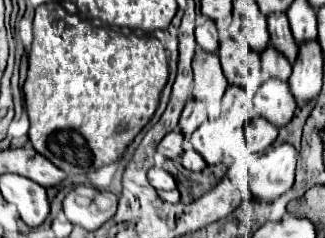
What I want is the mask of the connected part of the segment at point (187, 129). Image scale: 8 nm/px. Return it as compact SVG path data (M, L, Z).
M189 99L187 105L185 105L185 109L183 109L183 117L181 117L181 121L179 121L179 129L181 129L183 137L189 139L191 133L193 133L205 119L207 119L207 111L205 111L203 103L199 103L199 101L195 101L195 99Z

